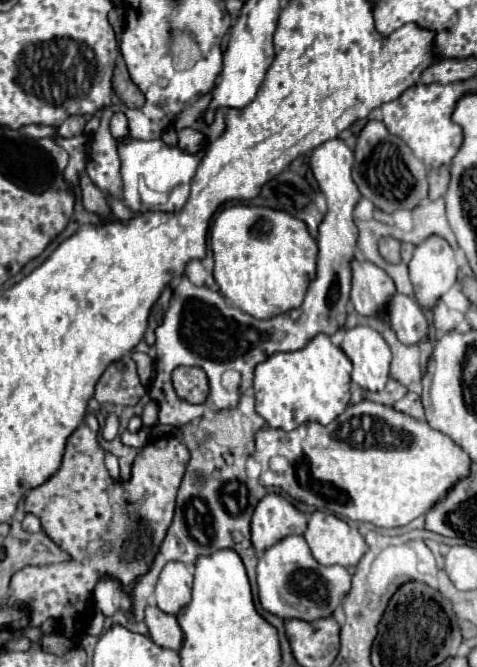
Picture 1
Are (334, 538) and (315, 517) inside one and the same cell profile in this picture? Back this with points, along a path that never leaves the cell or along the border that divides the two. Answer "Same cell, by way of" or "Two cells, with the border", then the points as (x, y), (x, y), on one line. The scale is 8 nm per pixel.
Same cell, by way of (318, 535)

